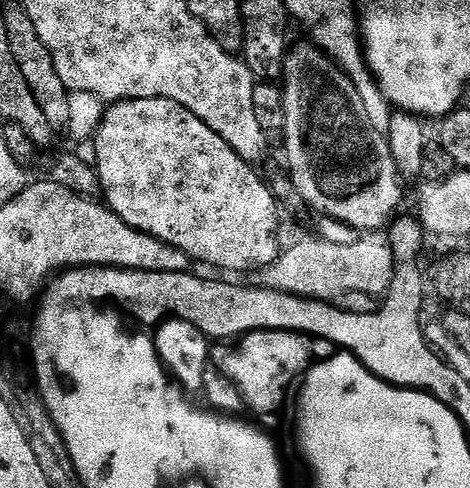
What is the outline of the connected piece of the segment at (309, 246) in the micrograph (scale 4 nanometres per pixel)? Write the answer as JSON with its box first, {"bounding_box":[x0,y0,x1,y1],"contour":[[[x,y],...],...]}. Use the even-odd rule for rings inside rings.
{"bounding_box":[261,238,396,302],"contour":[[[304,238],[294,246],[289,246],[279,255],[277,261],[263,271],[261,278],[265,289],[278,291],[282,294],[296,295],[310,301],[334,302],[341,300],[345,294],[360,292],[382,296],[394,285],[396,256],[385,241],[382,242],[350,242],[345,246],[342,242],[328,242],[316,238]]]}

